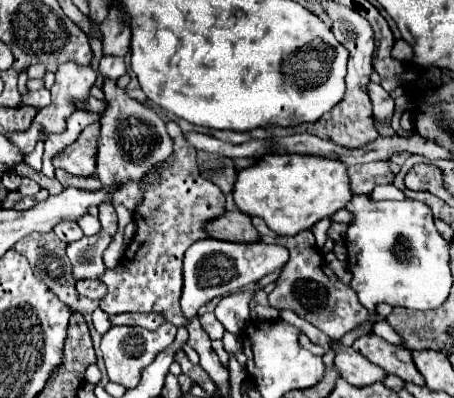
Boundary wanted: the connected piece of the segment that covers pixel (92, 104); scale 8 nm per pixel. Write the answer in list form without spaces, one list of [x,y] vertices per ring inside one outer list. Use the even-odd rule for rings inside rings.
[[[91,95],[88,96],[88,99],[85,102],[76,101],[76,105],[78,105],[79,109],[92,111],[92,113],[98,111],[100,115],[108,109],[108,101],[106,101],[106,99],[100,101],[100,99],[96,99],[96,97]]]

